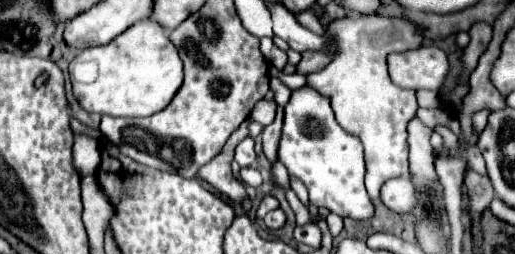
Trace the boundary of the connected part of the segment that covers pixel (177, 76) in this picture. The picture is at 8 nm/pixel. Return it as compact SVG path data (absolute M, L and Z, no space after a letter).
M141 20L105 46L81 50L69 64L73 94L87 112L109 116L151 116L163 110L183 82L183 62L167 30L155 20Z

